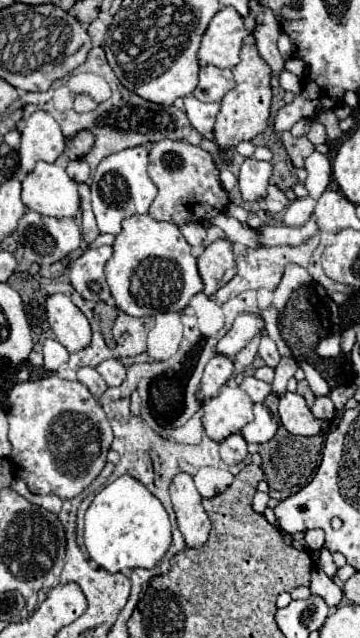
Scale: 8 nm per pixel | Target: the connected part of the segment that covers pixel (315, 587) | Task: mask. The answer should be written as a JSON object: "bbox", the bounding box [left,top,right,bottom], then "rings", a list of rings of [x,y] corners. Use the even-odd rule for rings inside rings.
{"bbox":[311,567,343,607],"rings":[[[315,567],[311,573],[311,593],[321,595],[329,607],[339,605],[339,601],[343,597],[343,591],[323,573],[321,567]]]}

